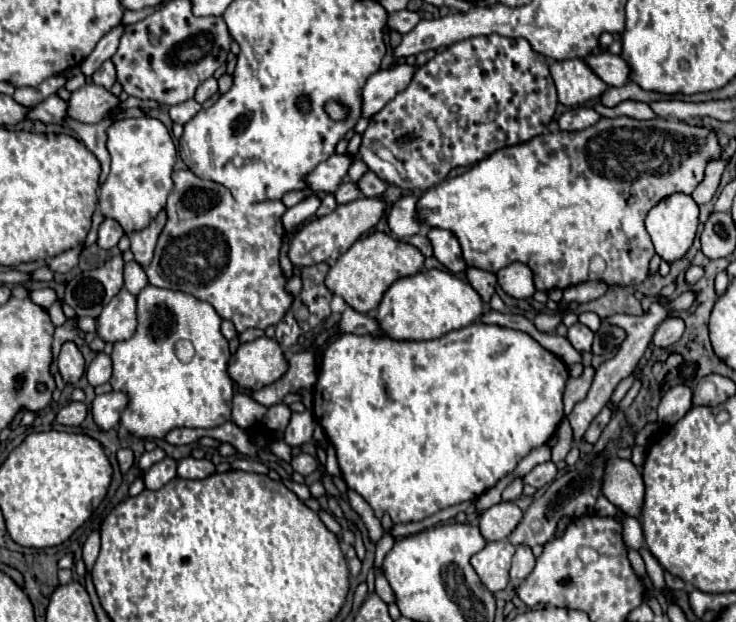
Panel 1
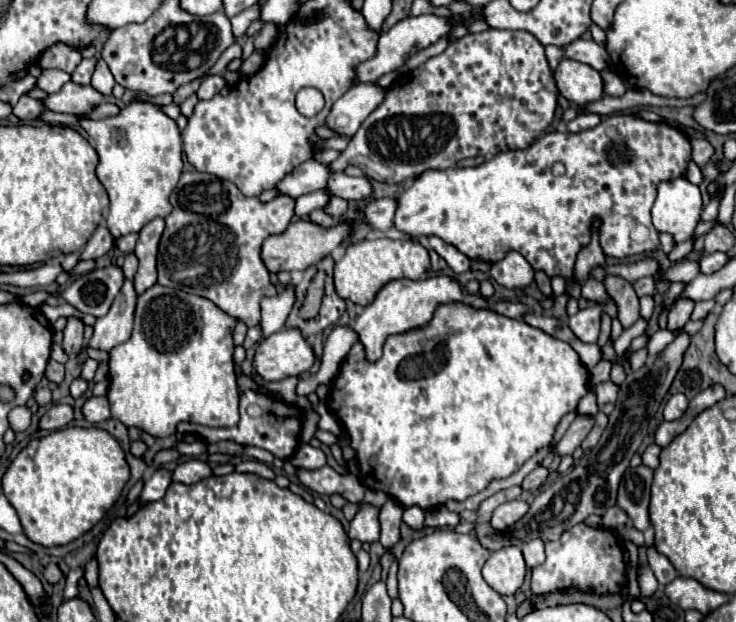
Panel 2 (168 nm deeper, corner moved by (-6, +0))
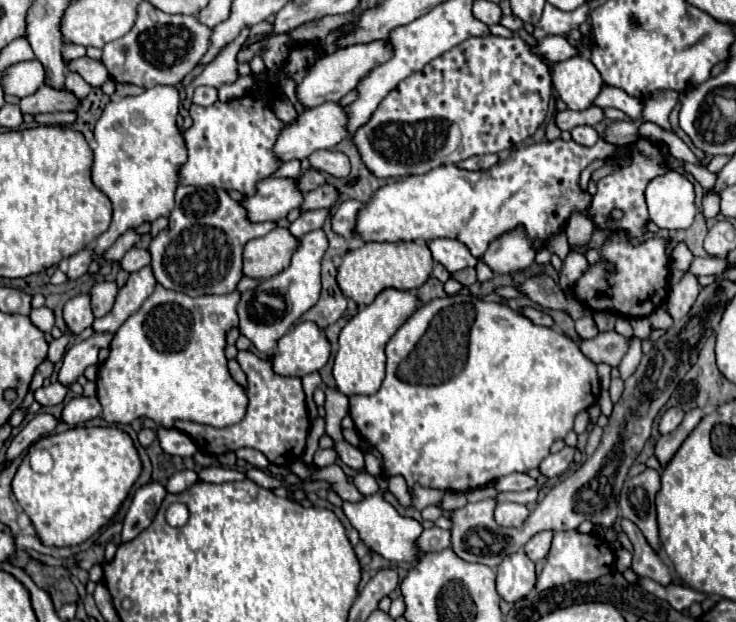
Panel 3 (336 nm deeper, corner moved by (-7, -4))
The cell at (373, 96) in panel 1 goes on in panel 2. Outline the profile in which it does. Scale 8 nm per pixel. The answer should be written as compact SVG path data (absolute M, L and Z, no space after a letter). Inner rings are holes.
M355 84L347 94L343 94L331 108L327 126L341 136L353 136L359 130L359 124L383 102L387 88L371 84Z

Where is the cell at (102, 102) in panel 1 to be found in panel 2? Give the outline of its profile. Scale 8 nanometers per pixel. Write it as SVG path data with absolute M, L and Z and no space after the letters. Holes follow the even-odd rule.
M67 82L59 92L49 94L49 98L45 98L43 102L45 102L47 110L83 116L83 114L93 112L103 100L105 100L105 96L101 92L97 92L91 84L81 86L75 82Z

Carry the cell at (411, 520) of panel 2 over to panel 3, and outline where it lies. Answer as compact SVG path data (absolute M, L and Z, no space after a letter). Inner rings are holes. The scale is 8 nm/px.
M390 476L388 478L388 488L400 500L402 506L410 506L412 504L410 492L408 492L408 484L406 484L406 480L402 476Z

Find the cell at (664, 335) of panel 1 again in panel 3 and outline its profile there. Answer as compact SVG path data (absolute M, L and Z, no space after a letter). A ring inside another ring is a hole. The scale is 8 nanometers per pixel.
M686 272L670 290L668 296L668 312L674 320L680 320L688 314L688 308L696 302L696 296L700 292L698 278L692 272Z

